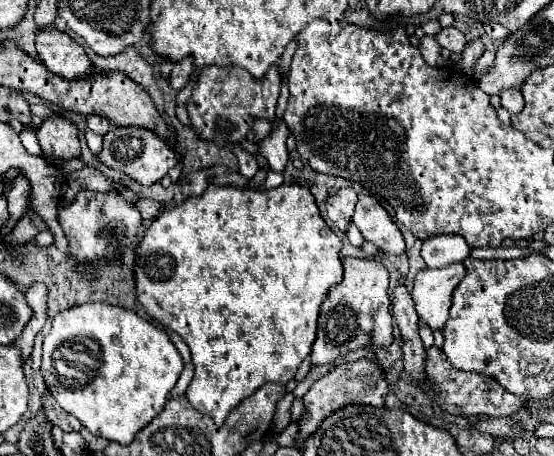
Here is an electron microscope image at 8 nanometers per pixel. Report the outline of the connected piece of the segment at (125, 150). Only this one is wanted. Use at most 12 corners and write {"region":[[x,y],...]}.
{"region":[[112,127],[98,159],[142,185],[178,165],[156,133]]}

